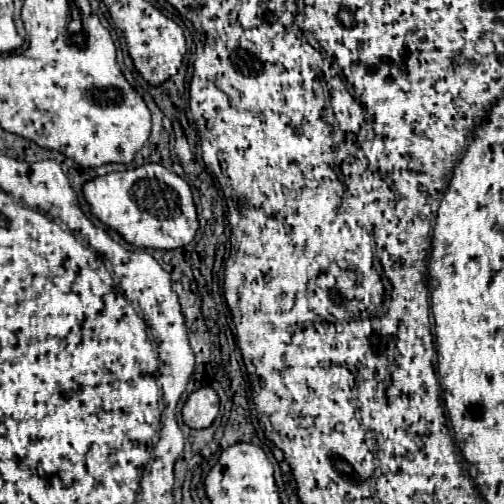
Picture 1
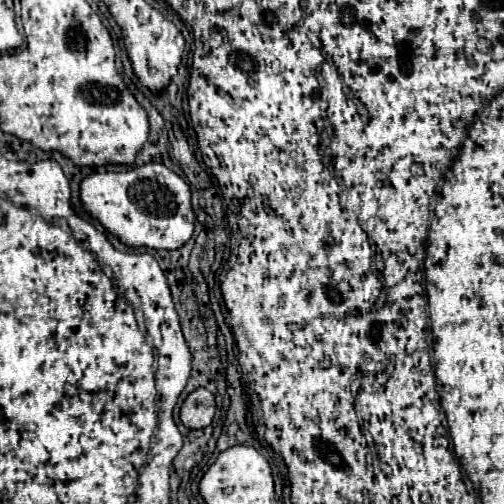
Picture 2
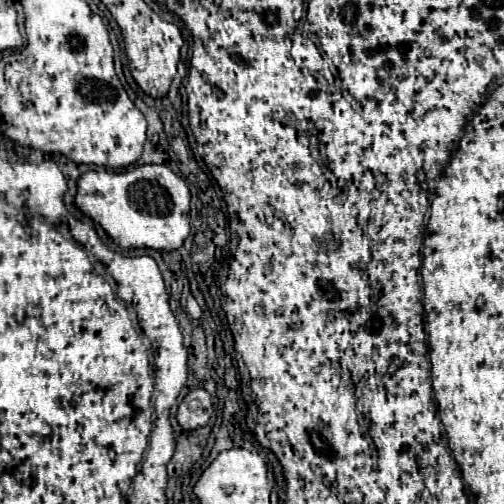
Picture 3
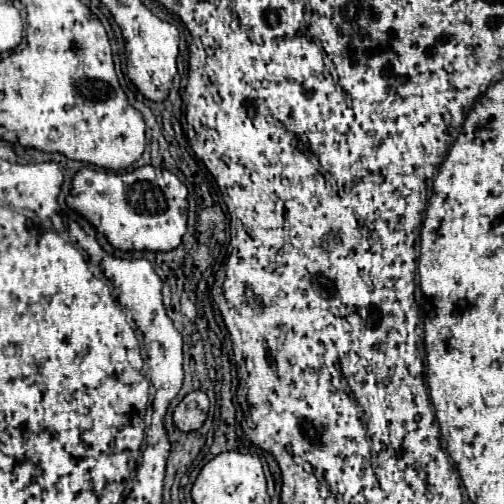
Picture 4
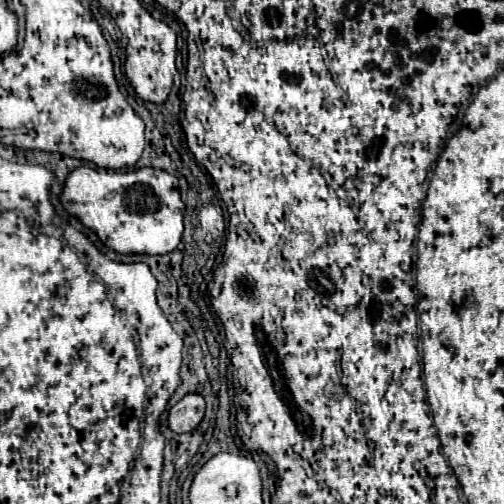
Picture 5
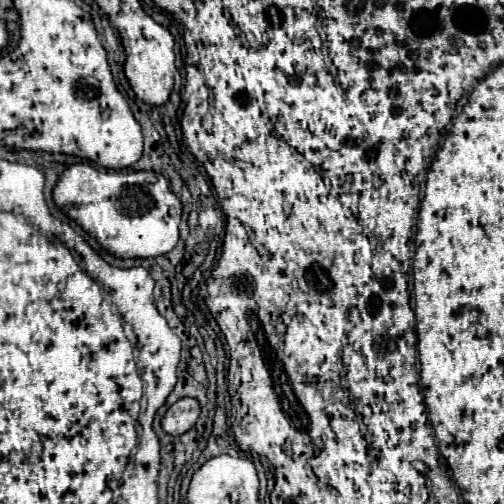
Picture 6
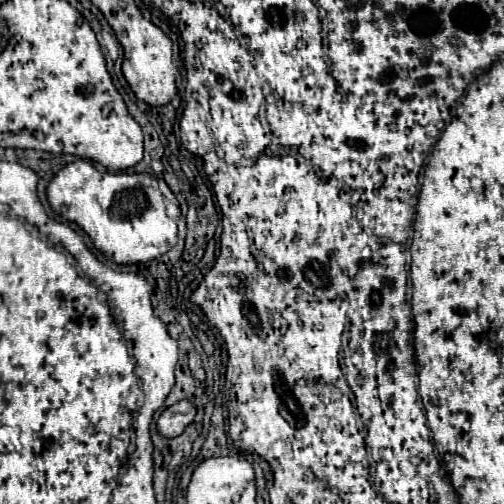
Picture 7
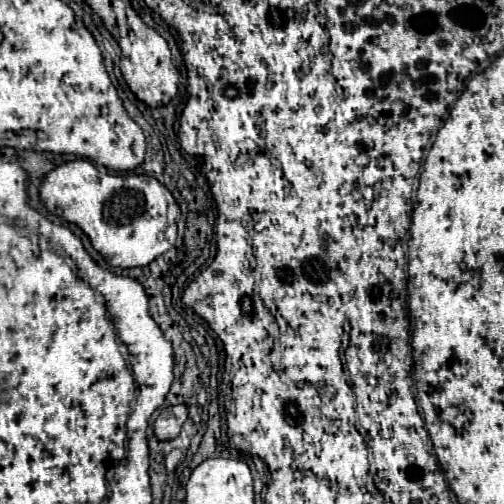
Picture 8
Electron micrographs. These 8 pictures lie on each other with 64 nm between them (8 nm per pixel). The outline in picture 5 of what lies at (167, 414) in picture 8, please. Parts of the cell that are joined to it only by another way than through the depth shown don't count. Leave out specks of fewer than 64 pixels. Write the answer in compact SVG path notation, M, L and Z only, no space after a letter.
M186 394L170 410L170 416L168 416L170 428L178 434L196 430L198 424L202 422L202 418L204 418L204 408L206 408L206 402L200 394Z

